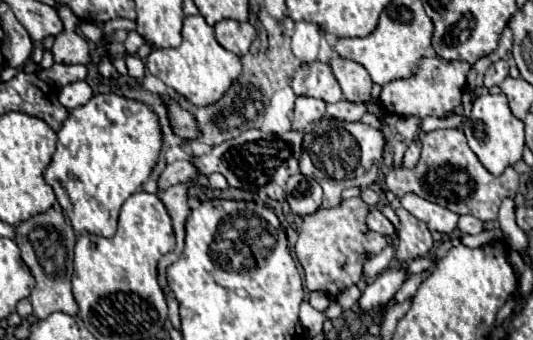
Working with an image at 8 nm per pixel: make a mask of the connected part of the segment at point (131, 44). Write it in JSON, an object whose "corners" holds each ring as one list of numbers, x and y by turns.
{"corners":[[130,31,130,33,128,33,128,39,124,41,126,53,128,53,128,55,136,55,138,49,140,49,140,45,144,45,144,39,142,39,136,31]]}

